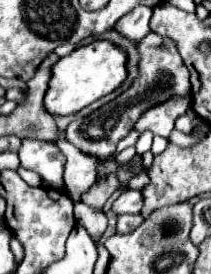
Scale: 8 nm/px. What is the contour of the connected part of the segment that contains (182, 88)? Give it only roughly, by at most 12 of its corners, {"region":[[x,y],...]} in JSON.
{"region":[[140,43],[140,75],[112,105],[66,127],[66,139],[108,161],[138,117],[190,95],[176,43]]}

